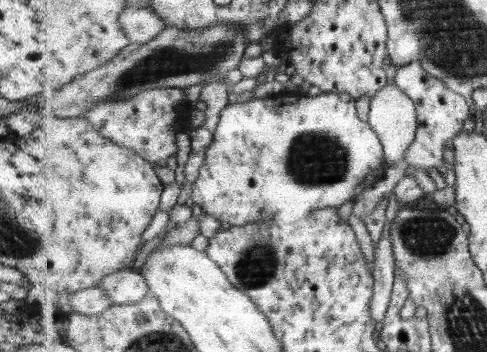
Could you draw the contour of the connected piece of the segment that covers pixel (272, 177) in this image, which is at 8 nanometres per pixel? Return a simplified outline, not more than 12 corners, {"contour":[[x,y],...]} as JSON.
{"contour":[[347,93],[231,102],[193,182],[244,226],[386,168]]}

